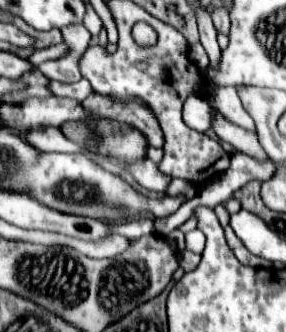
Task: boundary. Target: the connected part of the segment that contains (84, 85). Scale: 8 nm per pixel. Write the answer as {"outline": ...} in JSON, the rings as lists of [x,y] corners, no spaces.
{"outline":[[[87,79],[79,81],[79,83],[71,83],[67,85],[67,93],[65,97],[71,97],[71,99],[77,99],[77,101],[85,101],[85,97],[91,93],[91,85]]]}

